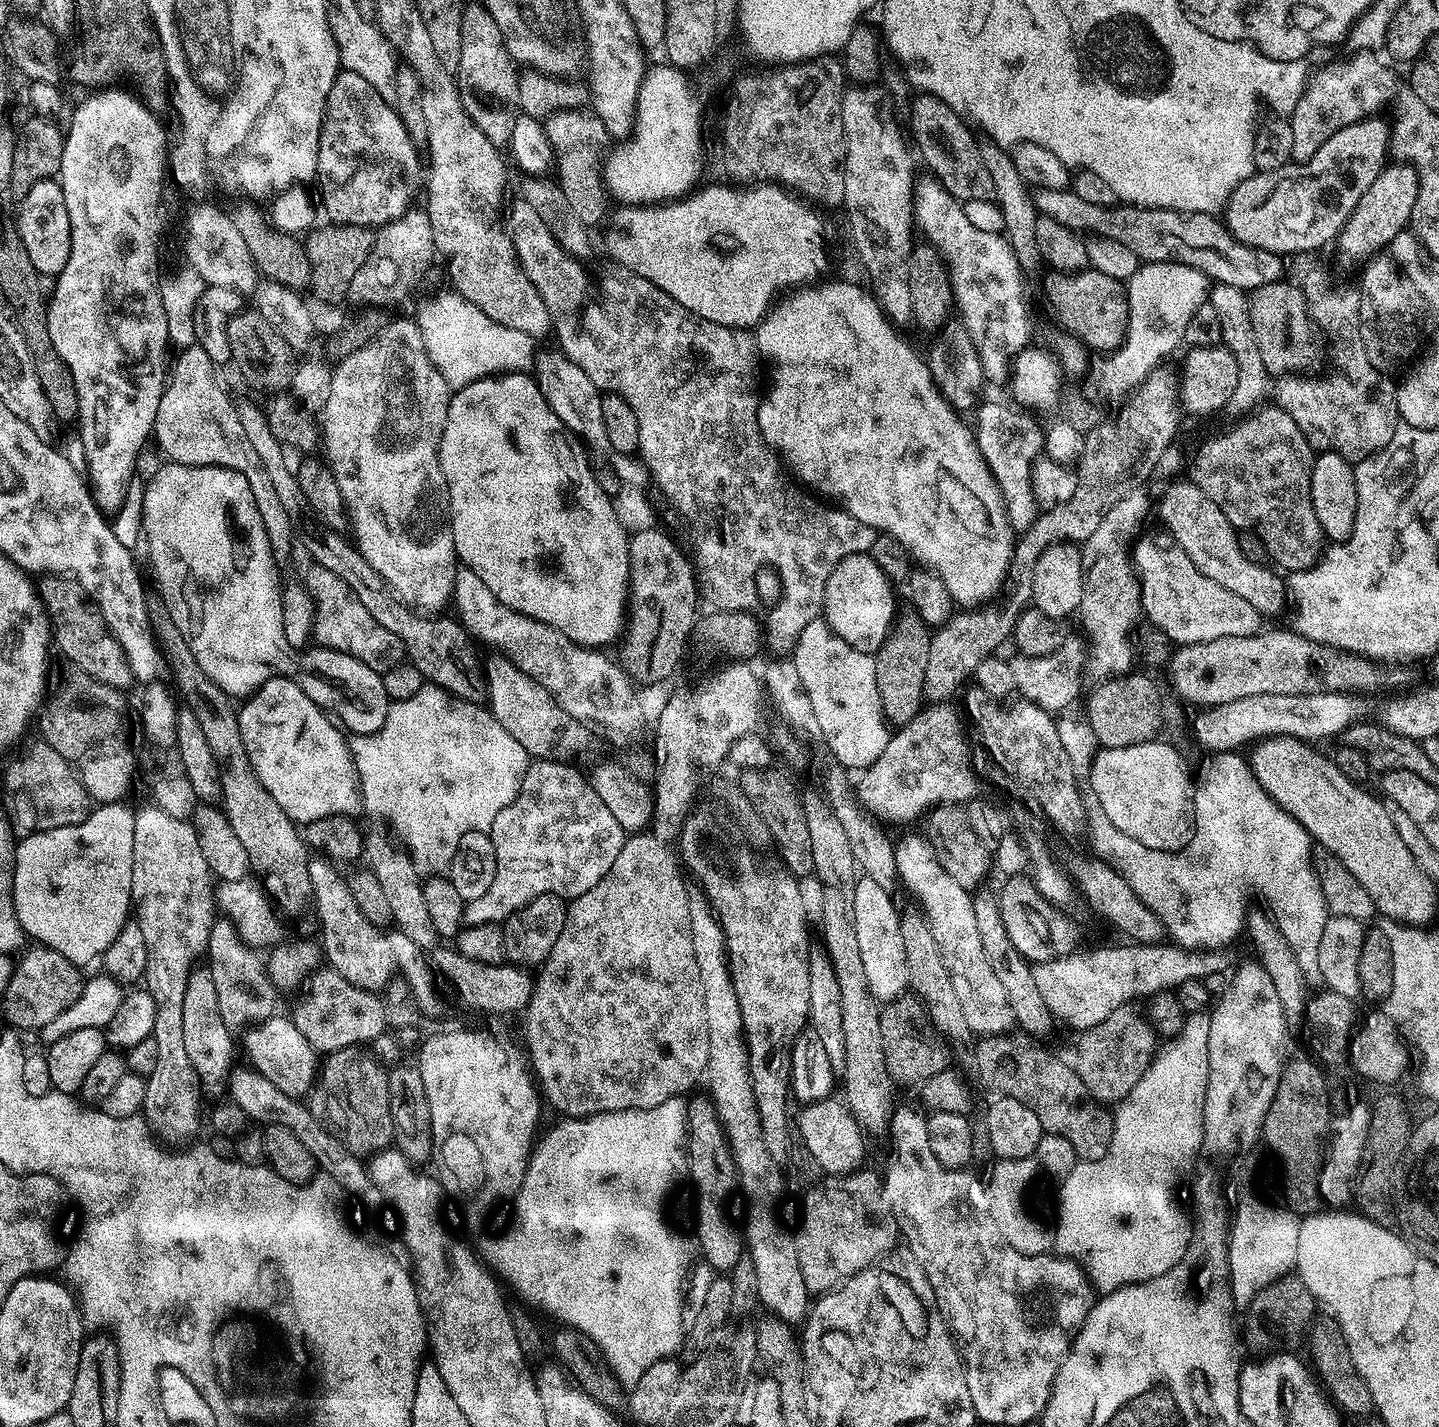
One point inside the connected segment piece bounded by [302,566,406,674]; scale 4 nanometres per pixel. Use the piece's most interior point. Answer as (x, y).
(340, 622)

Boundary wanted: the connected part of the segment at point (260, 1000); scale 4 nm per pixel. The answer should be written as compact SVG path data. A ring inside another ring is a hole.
M213 919L206 953L206 960L209 962L207 961L206 967L214 978L214 994L218 994L218 1010L222 1010L226 1026L233 1030L261 1024L277 1011L278 989L268 978L265 961L261 957L259 960L255 955L259 956L251 947L246 946L227 919Z

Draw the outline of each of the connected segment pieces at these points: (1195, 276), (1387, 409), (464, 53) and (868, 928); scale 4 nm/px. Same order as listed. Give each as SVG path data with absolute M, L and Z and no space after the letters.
M1143 263L1138 271L1126 282L1128 290L1128 324L1125 342L1114 356L1114 365L1124 370L1124 375L1130 384L1139 383L1159 367L1166 356L1178 346L1183 345L1186 325L1194 316L1199 306L1206 304L1211 295L1212 281L1194 267L1182 263Z
M1346 342L1339 362L1341 372L1308 376L1312 374L1285 374L1275 377L1275 407L1282 409L1298 426L1298 430L1308 439L1308 445L1317 453L1336 452L1344 460L1359 462L1381 452L1394 438L1394 430L1402 422L1396 397L1397 385L1392 384L1391 375L1379 372L1370 362L1366 350L1360 351L1360 345Z
M465 3L464 12L460 16L458 83L463 89L460 97L478 130L482 130L482 134L486 134L486 138L490 138L490 142L497 146L509 143L518 113L520 76L511 55L513 53L504 42L498 22L494 22L483 3Z
M867 878L857 879L854 886L854 922L858 929L858 947L866 969L868 989L877 1002L896 1000L909 991L906 937L900 929L900 916L896 913L892 898L892 892L882 890L878 882Z

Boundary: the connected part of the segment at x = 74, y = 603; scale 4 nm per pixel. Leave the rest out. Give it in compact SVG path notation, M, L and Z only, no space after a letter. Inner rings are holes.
M48 574L41 580L44 581L38 584L40 601L48 612L55 647L60 647L61 654L73 664L73 669L117 690L133 687L130 662L126 662L122 646L118 646L102 614L88 599L80 583L68 574Z

